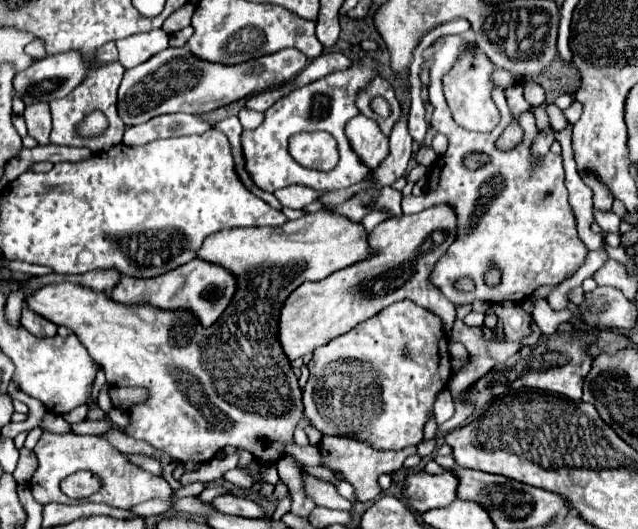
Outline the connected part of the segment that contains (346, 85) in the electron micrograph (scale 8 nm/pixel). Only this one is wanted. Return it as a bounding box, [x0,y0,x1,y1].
[241,55,377,191]

